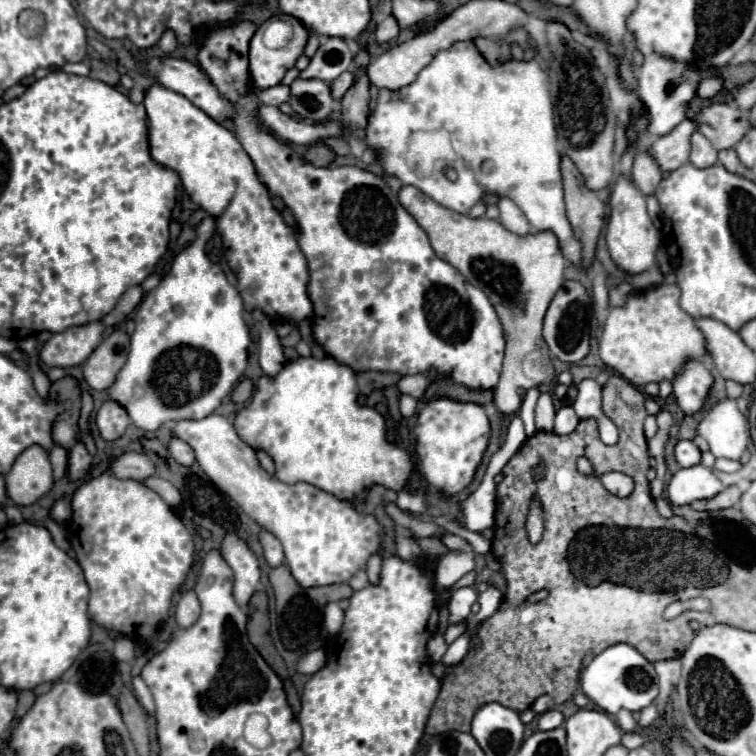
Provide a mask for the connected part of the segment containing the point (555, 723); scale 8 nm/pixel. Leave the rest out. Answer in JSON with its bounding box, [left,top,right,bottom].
[538,709,564,731]

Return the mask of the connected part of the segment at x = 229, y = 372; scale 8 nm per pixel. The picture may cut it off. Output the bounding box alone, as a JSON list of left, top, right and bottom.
[106,237,252,431]

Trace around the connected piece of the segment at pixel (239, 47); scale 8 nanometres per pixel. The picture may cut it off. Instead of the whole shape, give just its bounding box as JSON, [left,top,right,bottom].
[198,21,506,389]

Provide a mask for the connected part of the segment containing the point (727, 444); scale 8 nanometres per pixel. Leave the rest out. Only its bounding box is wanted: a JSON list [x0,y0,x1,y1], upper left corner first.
[696,397,750,459]

